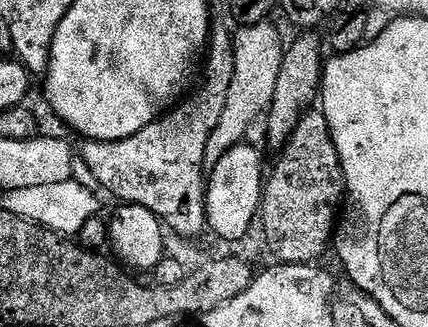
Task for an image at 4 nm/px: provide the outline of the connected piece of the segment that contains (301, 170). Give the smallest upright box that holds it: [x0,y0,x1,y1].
[259,108,347,264]

